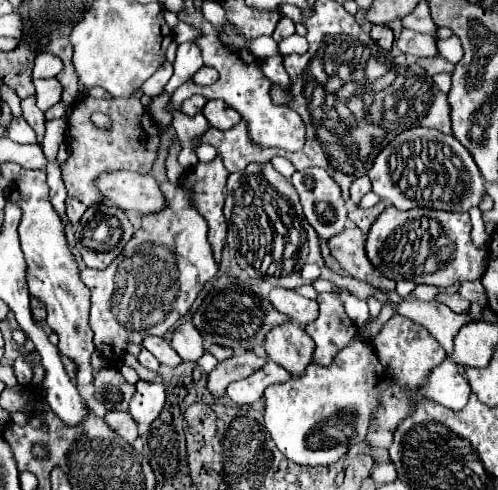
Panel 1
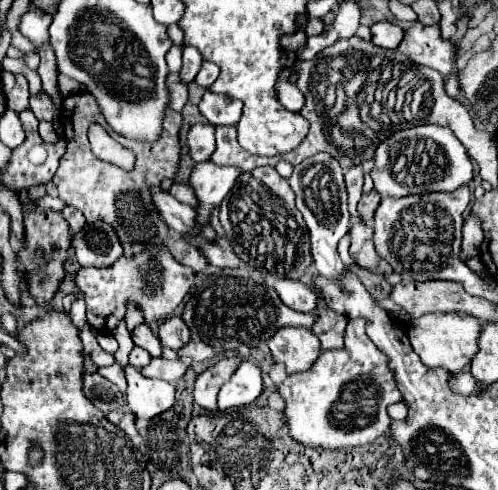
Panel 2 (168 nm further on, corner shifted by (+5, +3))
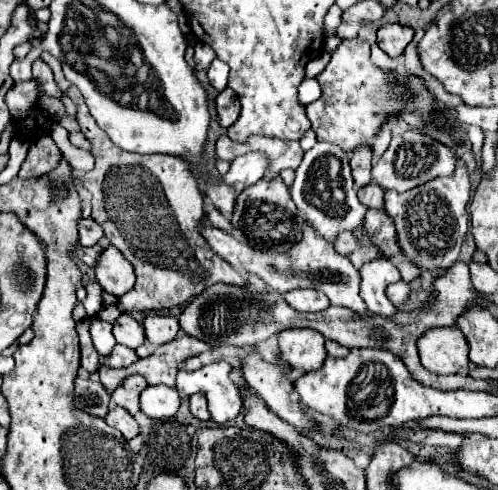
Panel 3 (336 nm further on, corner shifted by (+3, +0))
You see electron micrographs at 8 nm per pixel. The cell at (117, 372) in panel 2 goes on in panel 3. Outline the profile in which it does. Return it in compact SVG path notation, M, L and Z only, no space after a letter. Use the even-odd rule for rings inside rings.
M132 375L122 381L122 385L112 393L112 403L124 407L130 415L140 411L140 393L146 387L146 379L142 375Z

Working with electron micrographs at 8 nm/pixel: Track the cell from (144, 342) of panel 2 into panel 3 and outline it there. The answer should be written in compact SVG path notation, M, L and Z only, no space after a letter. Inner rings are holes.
M122 313L114 325L112 325L112 335L116 337L118 343L130 347L130 349L136 349L144 343L144 327L128 313Z

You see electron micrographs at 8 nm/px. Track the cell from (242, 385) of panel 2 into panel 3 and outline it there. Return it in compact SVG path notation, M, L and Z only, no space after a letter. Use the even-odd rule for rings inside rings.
M216 361L204 365L198 371L178 371L176 389L186 395L204 393L208 399L208 411L212 421L224 425L238 417L242 409L242 397L238 385L230 379L230 363Z

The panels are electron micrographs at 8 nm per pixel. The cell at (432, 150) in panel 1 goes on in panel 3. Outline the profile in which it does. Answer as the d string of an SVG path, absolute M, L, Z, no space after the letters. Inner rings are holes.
M408 129L402 135L392 137L390 147L384 151L384 155L374 163L372 167L372 177L382 189L394 189L394 191L408 191L414 189L434 177L442 175L452 175L456 165L456 155L452 149L444 147L442 143L434 141L428 135L422 135L418 131Z

